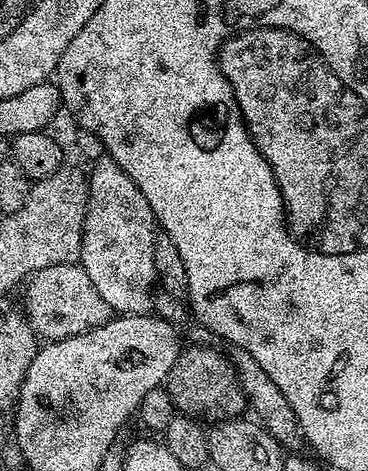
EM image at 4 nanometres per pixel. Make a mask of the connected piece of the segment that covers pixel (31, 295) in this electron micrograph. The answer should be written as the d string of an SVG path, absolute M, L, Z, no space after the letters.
M58 264L37 270L27 279L23 290L22 311L40 340L57 342L63 338L85 334L109 321L114 314L106 300L102 300L98 288L94 288L94 280L86 276L83 266L79 264Z

